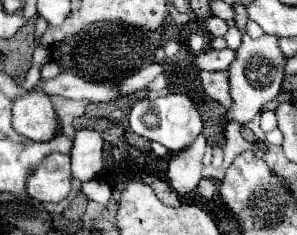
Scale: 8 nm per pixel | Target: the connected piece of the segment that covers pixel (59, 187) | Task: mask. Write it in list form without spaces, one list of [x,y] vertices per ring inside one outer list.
[[[51,153],[31,169],[27,193],[41,203],[59,203],[71,189],[71,155]]]

